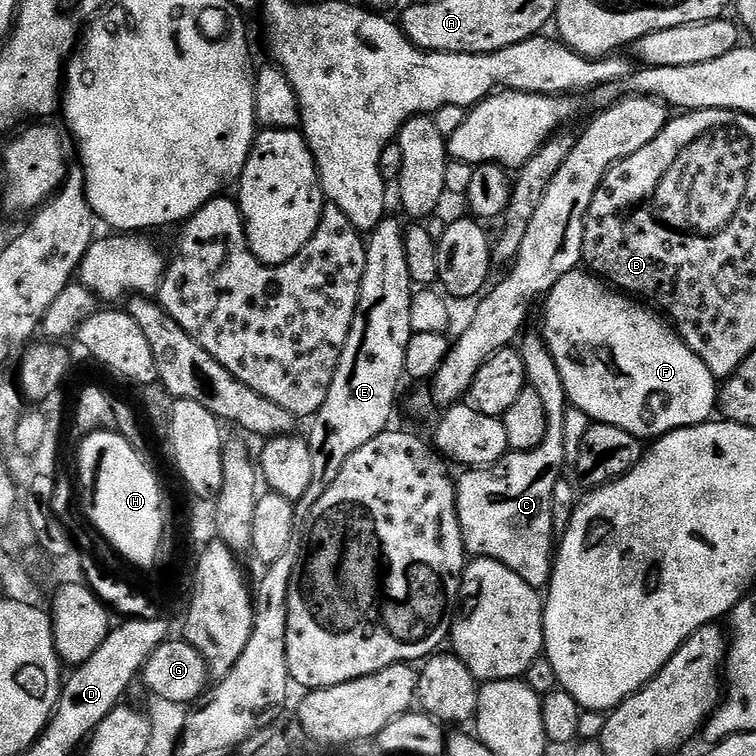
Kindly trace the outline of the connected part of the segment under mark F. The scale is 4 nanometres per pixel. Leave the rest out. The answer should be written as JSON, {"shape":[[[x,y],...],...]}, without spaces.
{"shape":[[[584,270],[566,274],[566,278],[552,287],[543,304],[544,345],[558,366],[558,374],[562,374],[568,404],[582,410],[589,421],[618,426],[641,438],[659,438],[667,432],[713,419],[718,408],[717,377],[712,376],[706,362],[686,346],[671,323],[661,319],[651,307],[613,290]]]}

